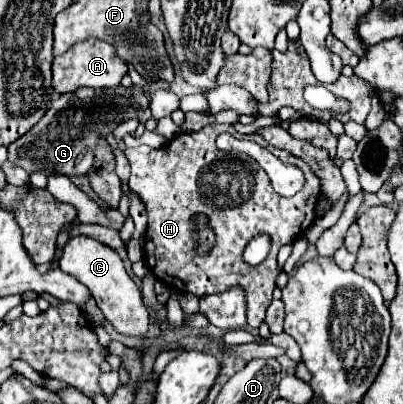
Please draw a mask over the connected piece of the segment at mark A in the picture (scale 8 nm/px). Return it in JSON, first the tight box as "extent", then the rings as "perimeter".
{"extent":[53,41,127,93],"perimeter":[[[85,41],[79,55],[61,55],[53,59],[53,89],[55,93],[67,93],[81,85],[85,87],[115,87],[127,73],[127,65],[115,53],[113,45],[107,41]]]}

